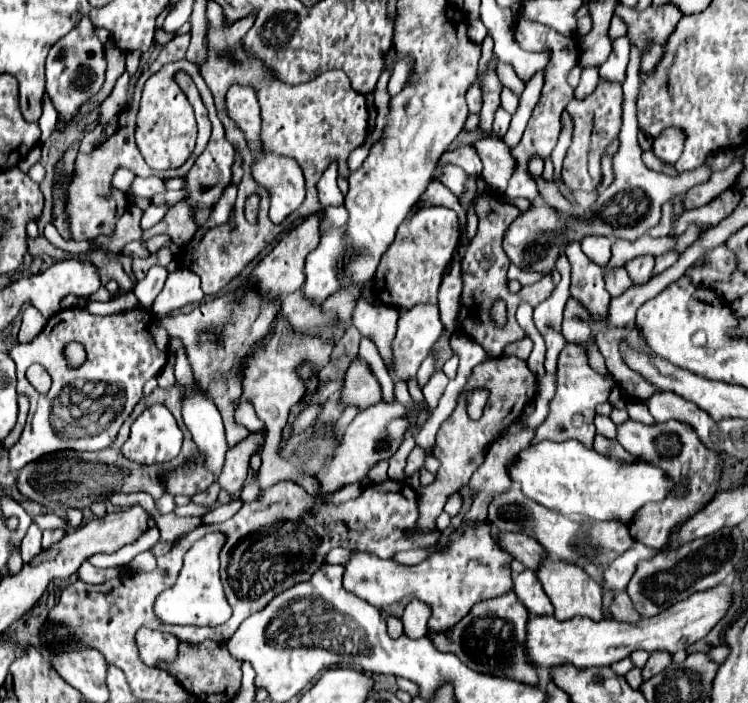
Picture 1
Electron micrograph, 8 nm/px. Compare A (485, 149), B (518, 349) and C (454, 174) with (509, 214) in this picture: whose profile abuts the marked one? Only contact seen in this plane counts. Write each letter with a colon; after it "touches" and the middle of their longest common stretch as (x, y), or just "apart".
A: touches (497, 192)
B: touches (512, 342)
C: touches (465, 187)

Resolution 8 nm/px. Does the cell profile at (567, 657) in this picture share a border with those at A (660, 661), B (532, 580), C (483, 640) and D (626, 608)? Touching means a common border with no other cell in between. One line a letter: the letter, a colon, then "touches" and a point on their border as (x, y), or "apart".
A: touches (661, 650)
B: touches (542, 615)
C: touches (526, 644)
D: touches (624, 621)

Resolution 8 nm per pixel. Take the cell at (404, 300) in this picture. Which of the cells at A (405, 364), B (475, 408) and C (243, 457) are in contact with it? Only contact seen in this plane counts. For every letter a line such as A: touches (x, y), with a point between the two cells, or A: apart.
A: touches (417, 304)
B: apart
C: apart

